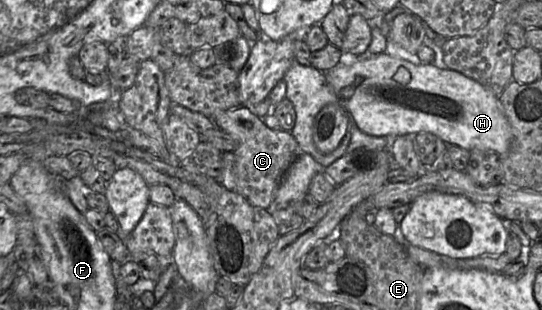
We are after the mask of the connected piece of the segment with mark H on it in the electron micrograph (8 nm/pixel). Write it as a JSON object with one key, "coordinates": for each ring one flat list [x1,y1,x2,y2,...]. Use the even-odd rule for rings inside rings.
{"coordinates":[[437,50,434,62,420,64,387,53,371,54,367,51,361,55,342,55,340,62,325,72,325,77,338,103,351,114,356,125,366,134,403,136,428,132,441,138,447,145,454,144,469,151,492,151,498,155,509,148,511,129,498,97,477,81,448,69,440,61,440,50]]}

